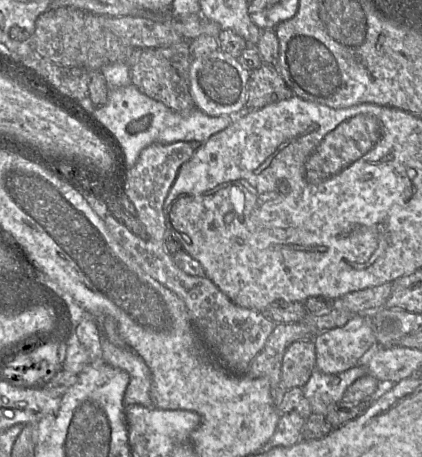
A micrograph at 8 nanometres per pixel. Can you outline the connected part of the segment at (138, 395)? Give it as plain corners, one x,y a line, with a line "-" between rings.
101,332
100,345
105,363
129,374
129,383
123,397
124,409
132,405
152,407
150,396
151,371
144,360
130,348
120,348

